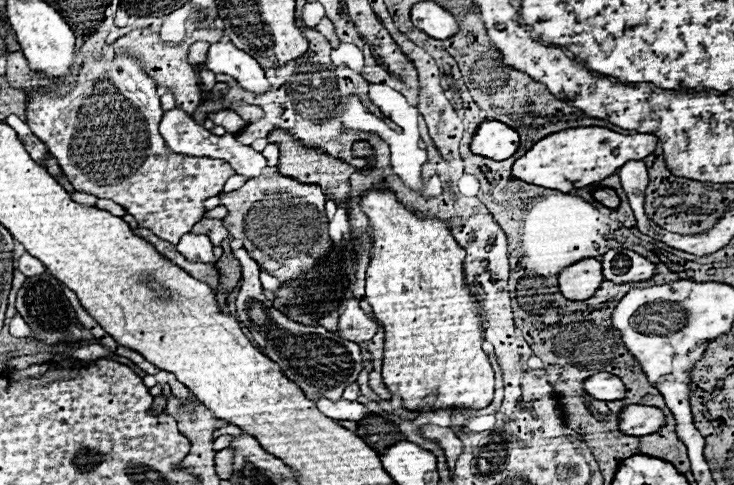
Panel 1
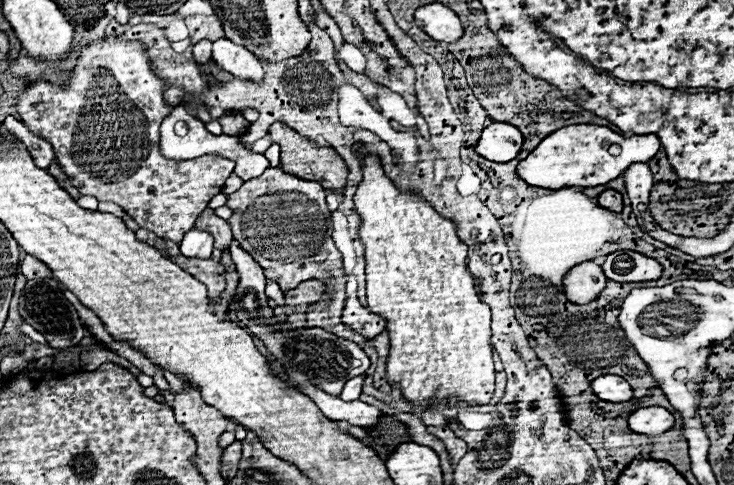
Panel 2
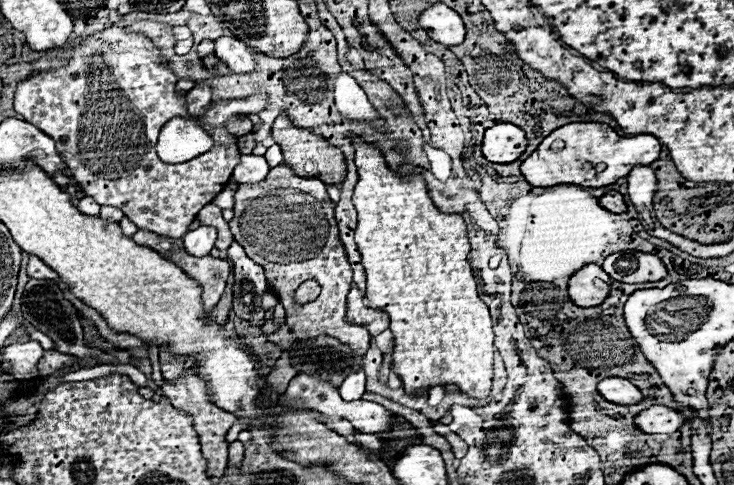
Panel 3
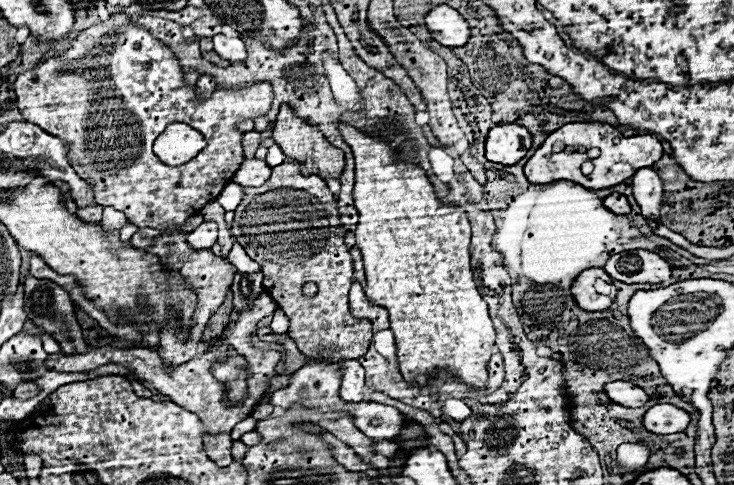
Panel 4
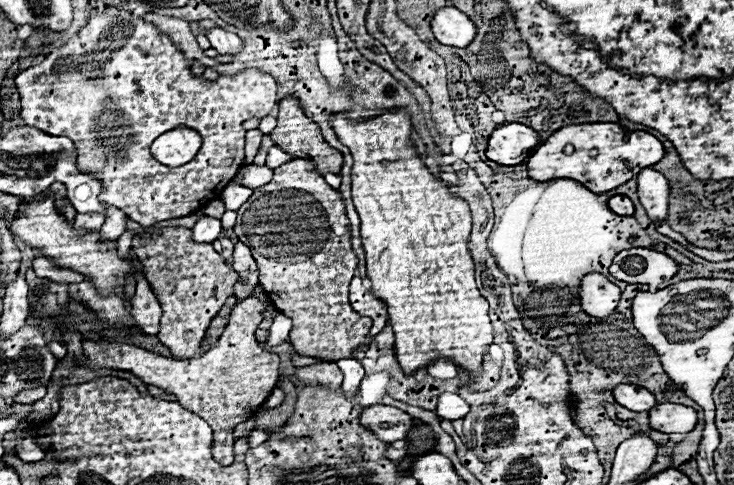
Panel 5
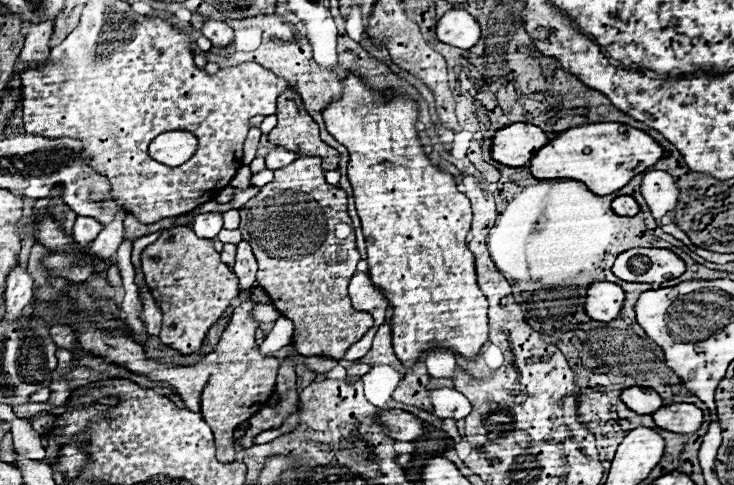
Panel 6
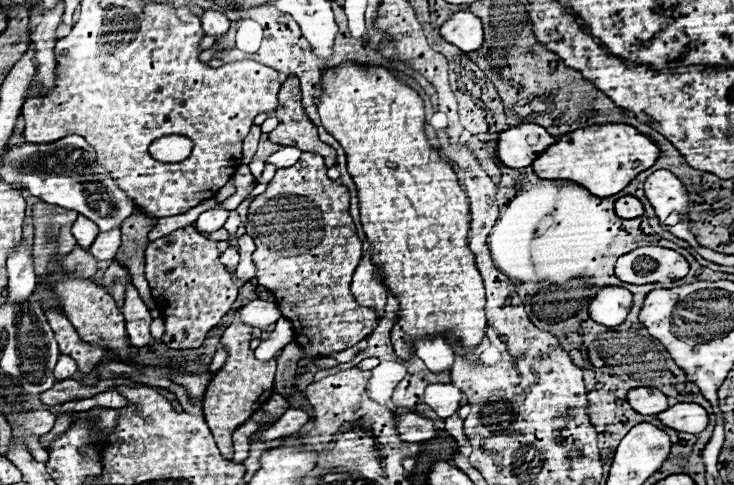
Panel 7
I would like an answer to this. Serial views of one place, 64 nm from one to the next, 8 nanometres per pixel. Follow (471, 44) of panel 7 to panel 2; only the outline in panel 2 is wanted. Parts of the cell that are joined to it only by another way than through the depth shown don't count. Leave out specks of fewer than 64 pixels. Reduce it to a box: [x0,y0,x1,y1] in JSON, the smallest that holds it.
[414,2,464,42]

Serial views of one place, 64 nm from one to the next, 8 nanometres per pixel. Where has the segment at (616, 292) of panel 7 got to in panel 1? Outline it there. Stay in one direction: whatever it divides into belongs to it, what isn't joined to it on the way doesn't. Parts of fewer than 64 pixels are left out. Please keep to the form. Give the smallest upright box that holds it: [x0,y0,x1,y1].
[558,258,604,300]

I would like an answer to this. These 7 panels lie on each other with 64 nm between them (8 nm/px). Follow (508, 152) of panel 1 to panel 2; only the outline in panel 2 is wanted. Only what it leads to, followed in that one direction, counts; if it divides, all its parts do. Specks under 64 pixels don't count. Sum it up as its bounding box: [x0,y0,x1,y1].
[476,122,522,162]

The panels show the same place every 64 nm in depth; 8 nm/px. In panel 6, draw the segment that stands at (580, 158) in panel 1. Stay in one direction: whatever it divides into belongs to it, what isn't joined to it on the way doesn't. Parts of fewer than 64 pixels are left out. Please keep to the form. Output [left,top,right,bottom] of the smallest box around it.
[530,122,662,196]

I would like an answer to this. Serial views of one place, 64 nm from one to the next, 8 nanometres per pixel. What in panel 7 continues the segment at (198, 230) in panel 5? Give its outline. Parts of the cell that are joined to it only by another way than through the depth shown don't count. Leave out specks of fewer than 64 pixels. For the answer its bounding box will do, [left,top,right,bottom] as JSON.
[196,206,230,232]

